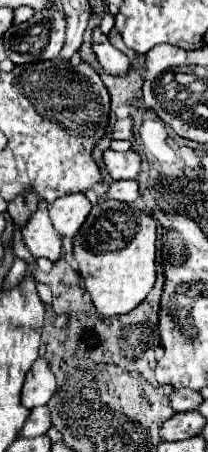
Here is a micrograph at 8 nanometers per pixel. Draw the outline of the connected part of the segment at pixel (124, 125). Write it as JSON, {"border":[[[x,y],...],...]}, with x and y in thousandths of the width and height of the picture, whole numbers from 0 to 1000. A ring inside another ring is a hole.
{"border":[[[635,259],[567,263],[558,277],[548,277],[538,299],[548,299],[548,308],[635,308],[644,303],[644,294],[635,294]]]}

